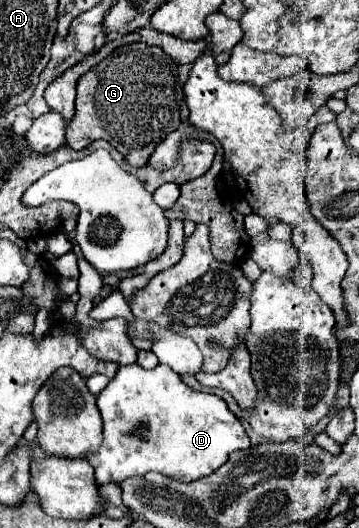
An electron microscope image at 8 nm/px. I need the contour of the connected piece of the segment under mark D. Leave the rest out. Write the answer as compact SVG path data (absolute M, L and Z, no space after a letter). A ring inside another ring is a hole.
M139 365L119 367L117 375L99 393L97 407L103 417L103 443L97 451L81 455L81 459L95 467L95 479L99 485L119 485L129 477L143 477L149 471L157 471L181 483L191 483L217 471L231 453L249 447L249 437L241 421L227 409L227 403L213 393L193 391L167 365L157 365L151 371Z

